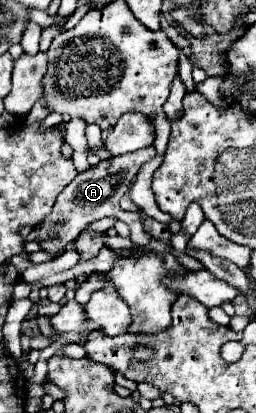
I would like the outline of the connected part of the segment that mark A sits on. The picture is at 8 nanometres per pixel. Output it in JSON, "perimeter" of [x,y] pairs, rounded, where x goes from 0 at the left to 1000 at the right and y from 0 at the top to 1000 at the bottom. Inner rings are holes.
{"perimeter":[[[602,354],[586,358],[555,358],[523,373],[484,373],[484,378],[453,378],[438,383],[422,397],[391,392],[367,407],[344,407],[336,416],[305,421],[297,436],[281,436],[250,465],[227,475],[195,523],[180,523],[180,533],[164,533],[148,547],[148,571],[141,586],[156,591],[156,600],[172,610],[188,610],[203,625],[227,625],[250,615],[258,596],[281,591],[305,567],[359,538],[406,528],[406,523],[453,523],[477,504],[469,504],[469,479],[508,460],[516,436],[531,431],[547,402],[563,392],[578,392],[586,383],[602,383]]]}

